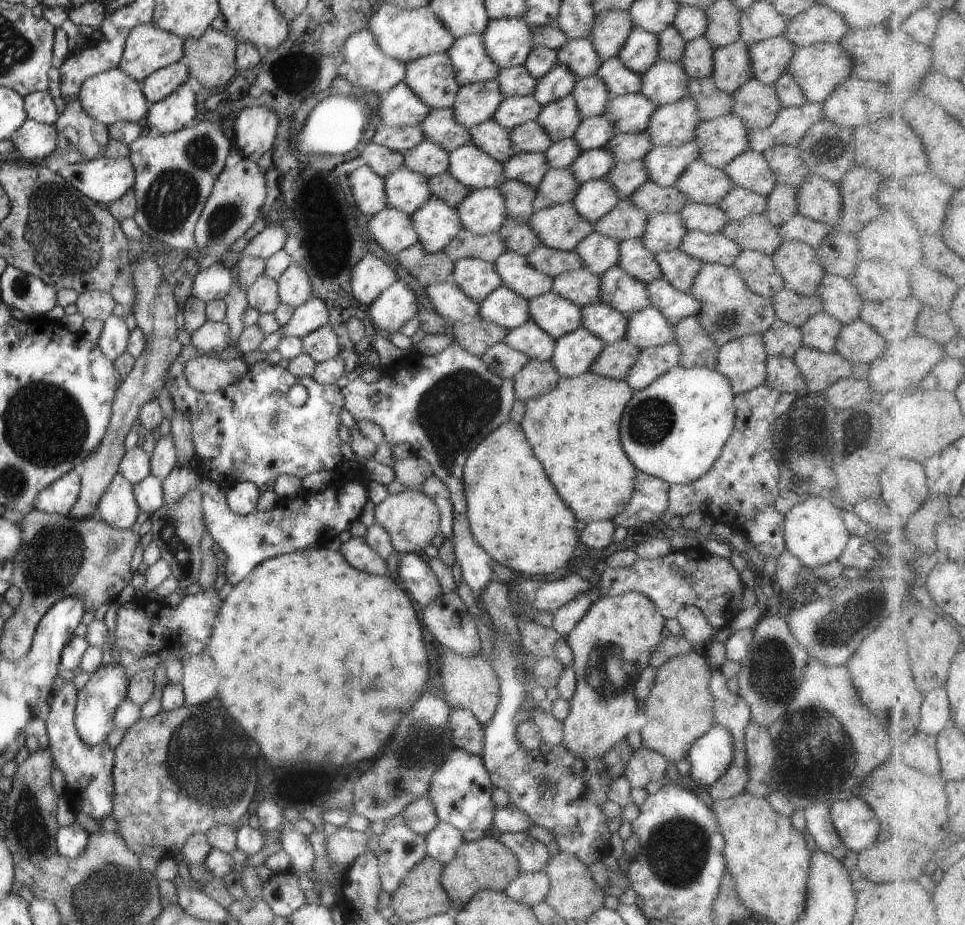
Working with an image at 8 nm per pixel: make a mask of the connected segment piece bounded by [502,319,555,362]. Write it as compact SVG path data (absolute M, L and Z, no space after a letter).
M529 319L522 326L509 331L502 343L524 353L529 359L546 362L551 360L555 340Z

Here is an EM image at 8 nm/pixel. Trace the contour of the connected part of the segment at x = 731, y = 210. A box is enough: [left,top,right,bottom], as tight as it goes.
[716,186,767,221]

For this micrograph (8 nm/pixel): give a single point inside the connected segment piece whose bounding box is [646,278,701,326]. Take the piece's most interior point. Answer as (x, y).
(674, 305)

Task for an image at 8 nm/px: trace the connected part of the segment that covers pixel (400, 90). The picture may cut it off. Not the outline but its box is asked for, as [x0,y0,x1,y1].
[378,83,432,127]

